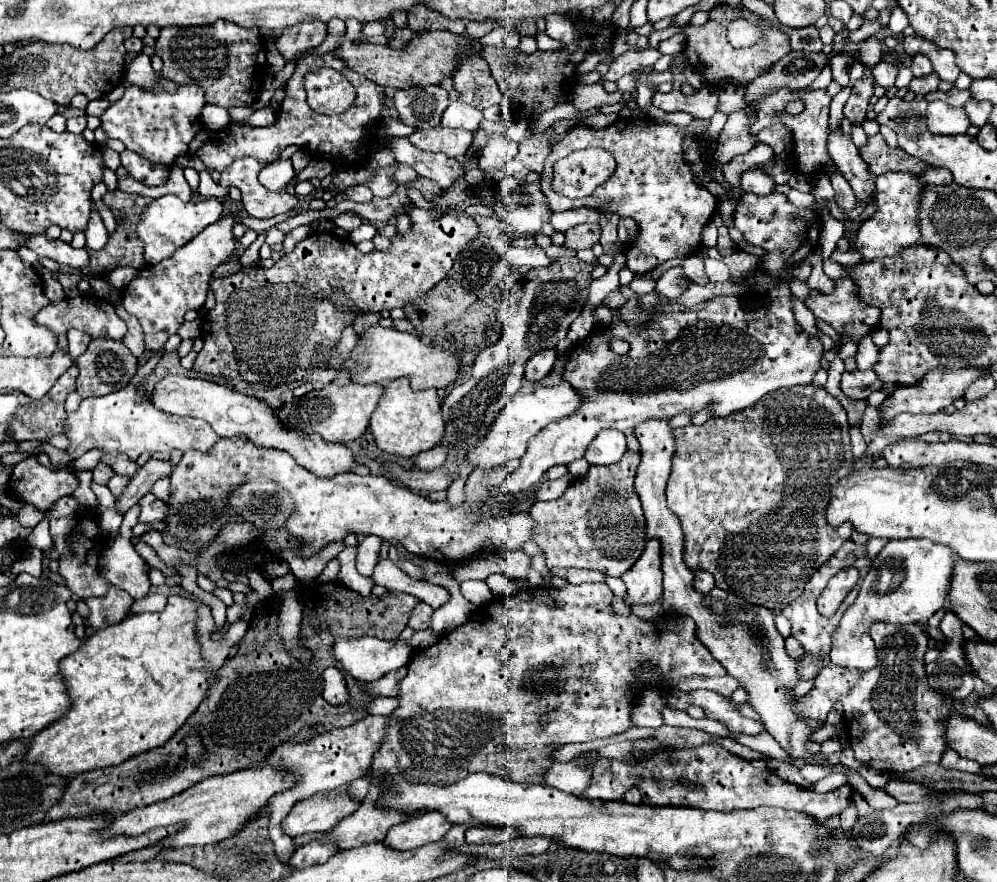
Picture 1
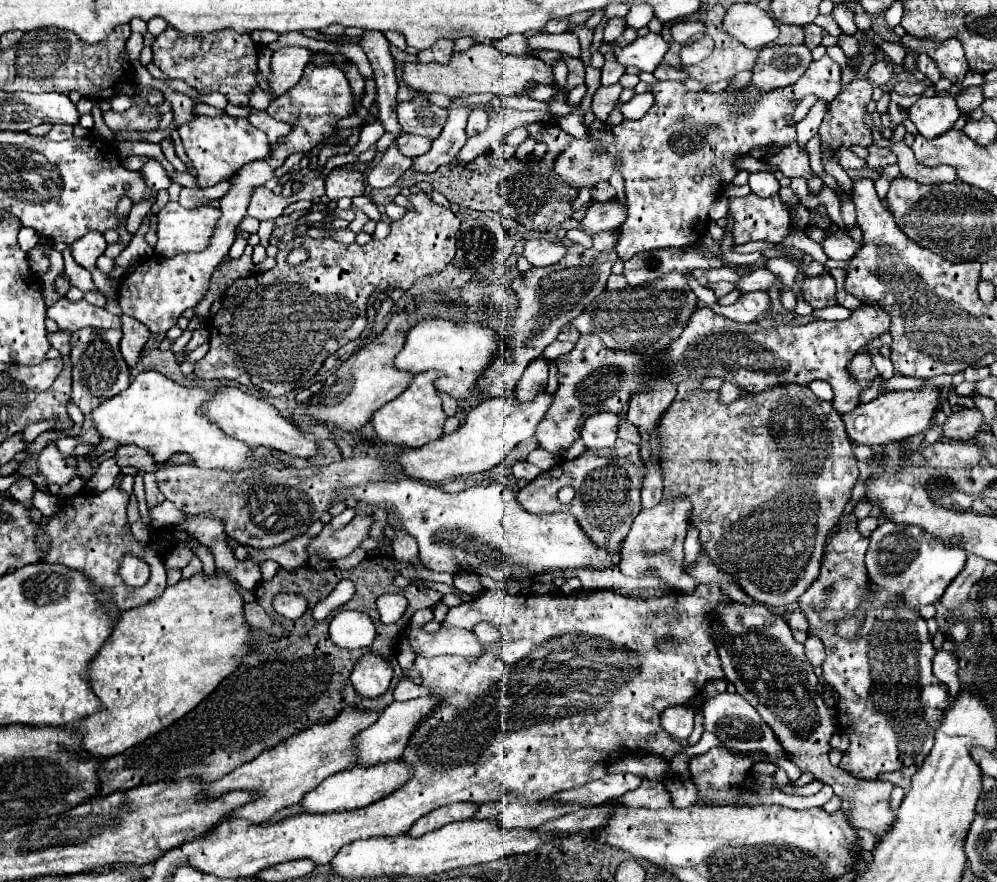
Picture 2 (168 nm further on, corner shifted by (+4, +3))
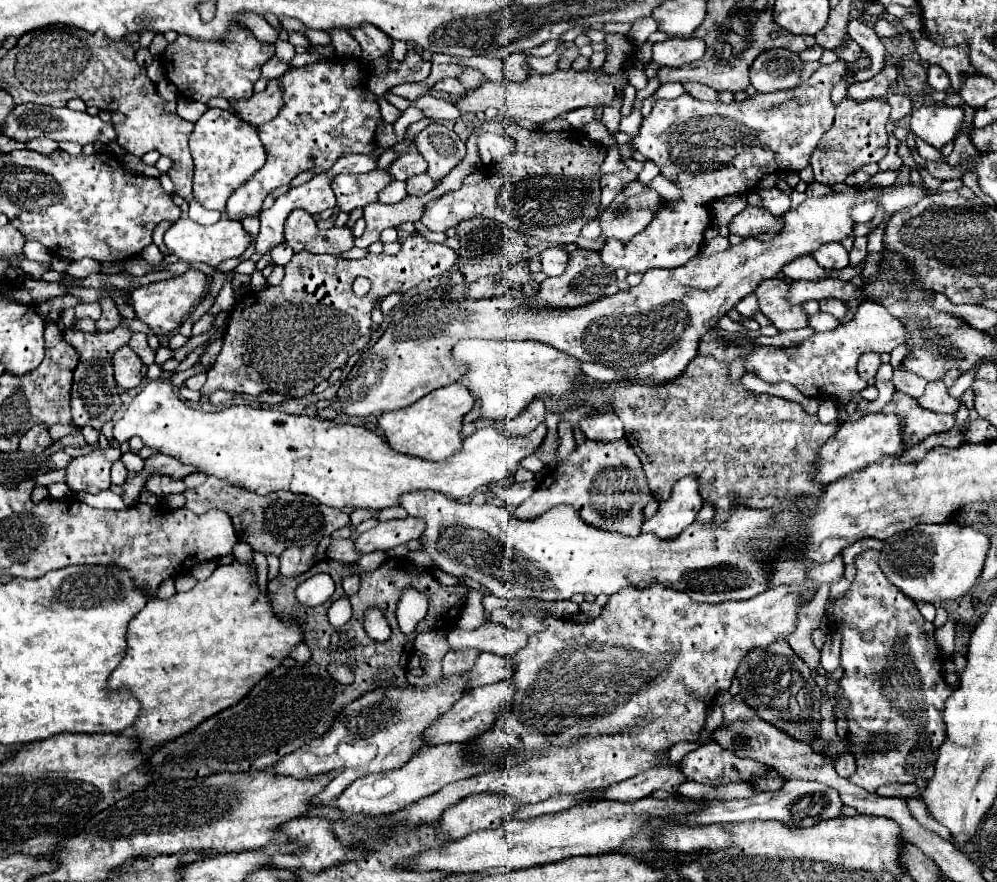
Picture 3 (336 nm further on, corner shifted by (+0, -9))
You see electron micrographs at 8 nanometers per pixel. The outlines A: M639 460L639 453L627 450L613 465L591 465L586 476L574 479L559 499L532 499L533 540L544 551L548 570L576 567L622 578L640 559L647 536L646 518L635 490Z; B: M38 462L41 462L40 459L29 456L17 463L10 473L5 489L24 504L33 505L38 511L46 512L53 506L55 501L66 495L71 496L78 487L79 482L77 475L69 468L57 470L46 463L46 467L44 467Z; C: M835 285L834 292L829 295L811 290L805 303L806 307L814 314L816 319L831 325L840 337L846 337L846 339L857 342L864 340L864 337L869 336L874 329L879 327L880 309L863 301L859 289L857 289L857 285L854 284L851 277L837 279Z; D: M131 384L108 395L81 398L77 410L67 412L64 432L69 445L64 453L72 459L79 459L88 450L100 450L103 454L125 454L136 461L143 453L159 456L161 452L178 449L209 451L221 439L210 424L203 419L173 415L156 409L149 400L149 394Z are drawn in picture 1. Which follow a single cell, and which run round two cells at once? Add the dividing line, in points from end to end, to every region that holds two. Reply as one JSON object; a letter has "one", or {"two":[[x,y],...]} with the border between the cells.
{"A":"one","B":"one","C":"one","D":"one"}

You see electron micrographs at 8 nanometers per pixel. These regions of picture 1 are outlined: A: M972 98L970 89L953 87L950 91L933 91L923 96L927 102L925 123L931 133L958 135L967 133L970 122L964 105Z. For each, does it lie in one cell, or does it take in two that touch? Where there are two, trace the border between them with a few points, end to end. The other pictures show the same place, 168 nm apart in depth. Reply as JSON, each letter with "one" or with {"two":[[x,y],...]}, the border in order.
{"A":{"two":[[927,103],[932,100],[941,100],[951,106],[962,108]]}}

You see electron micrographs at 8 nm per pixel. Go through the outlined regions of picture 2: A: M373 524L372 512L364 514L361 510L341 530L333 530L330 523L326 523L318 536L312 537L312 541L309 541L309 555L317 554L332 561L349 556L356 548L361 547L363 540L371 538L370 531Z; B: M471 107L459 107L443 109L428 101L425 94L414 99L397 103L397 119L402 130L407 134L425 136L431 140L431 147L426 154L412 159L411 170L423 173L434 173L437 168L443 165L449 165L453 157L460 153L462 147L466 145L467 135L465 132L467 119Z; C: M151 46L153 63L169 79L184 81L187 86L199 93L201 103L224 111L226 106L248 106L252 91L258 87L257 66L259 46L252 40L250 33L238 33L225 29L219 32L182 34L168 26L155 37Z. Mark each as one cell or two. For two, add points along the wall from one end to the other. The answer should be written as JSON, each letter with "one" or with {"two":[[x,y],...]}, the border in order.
{"A":"one","B":{"two":[[447,109],[448,116],[445,124],[440,134],[431,141]]},"C":{"two":[[198,92],[219,91],[228,102]]}}

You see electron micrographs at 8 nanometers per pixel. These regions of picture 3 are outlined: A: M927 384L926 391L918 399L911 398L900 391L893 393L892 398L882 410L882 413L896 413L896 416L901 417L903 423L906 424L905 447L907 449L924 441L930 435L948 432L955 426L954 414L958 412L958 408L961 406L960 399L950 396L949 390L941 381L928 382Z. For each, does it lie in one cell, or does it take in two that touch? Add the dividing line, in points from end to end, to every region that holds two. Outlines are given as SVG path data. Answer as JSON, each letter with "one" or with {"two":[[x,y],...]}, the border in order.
{"A":{"two":[[916,399],[915,401],[926,409],[937,413],[951,413],[953,415]]}}

